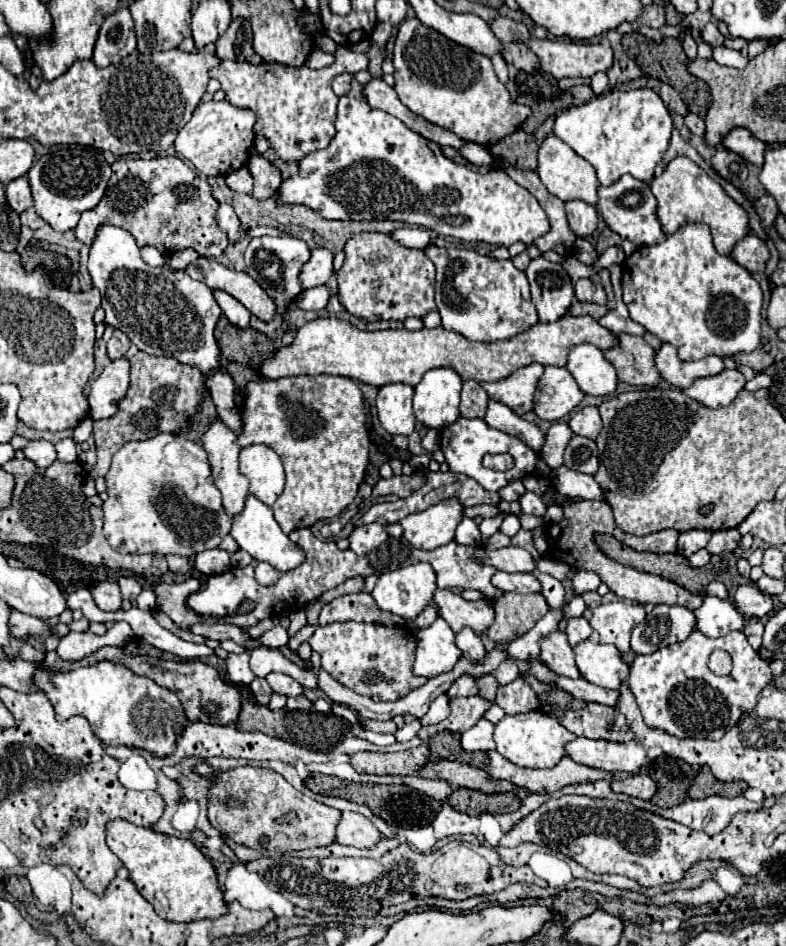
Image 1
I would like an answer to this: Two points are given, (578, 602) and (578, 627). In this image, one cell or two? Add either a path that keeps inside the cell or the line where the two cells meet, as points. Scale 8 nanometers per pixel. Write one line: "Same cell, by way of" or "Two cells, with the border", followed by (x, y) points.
Two cells, with the border (565, 632), (568, 619), (583, 616)

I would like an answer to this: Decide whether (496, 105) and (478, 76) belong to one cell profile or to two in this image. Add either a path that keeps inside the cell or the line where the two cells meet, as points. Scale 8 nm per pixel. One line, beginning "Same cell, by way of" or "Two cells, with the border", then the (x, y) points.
Same cell, by way of (491, 88)

